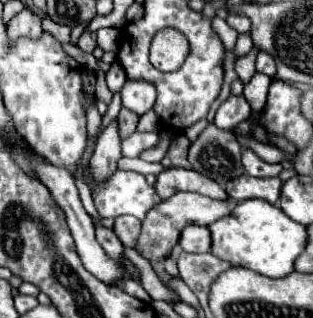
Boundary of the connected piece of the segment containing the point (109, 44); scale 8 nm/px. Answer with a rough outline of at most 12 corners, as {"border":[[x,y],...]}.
{"border":[[116,28],[98,30],[98,46],[104,52],[118,50]]}

